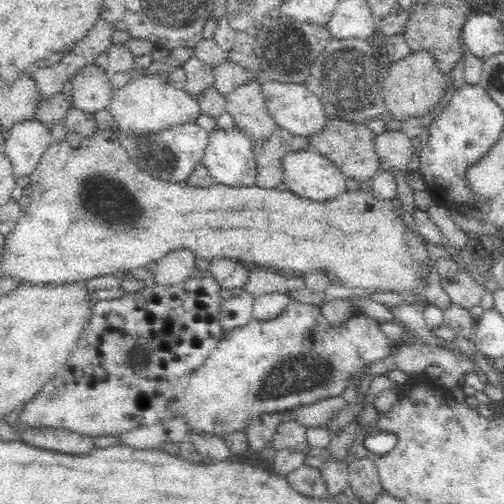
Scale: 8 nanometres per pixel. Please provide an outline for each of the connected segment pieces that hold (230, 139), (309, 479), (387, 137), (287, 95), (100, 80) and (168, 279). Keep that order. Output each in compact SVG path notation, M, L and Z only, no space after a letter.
M236 126L217 127L209 132L201 164L210 171L217 183L228 186L251 185L258 178L254 142Z
M300 464L285 476L294 491L309 497L328 498L328 483L323 480L320 468Z
M390 130L376 136L376 150L388 167L406 170L416 152L416 141L402 130Z
M263 80L261 90L265 95L270 116L278 127L288 129L292 134L308 137L322 132L331 116L326 114L322 102L307 87L306 83L291 83Z
M96 63L81 68L72 80L72 107L89 113L107 109L115 92L110 80L112 73Z
M190 247L169 250L152 265L153 278L164 285L182 282L196 270L198 253Z

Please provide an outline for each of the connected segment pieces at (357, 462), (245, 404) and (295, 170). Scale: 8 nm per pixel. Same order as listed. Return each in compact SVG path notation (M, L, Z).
M356 456L349 465L349 486L355 496L372 503L382 490L377 463L368 456Z
M304 293L291 295L288 304L277 314L274 318L266 319L261 321L258 319L252 319L248 324L234 329L234 332L230 336L224 336L216 348L216 354L210 356L210 360L206 360L206 366L202 372L196 372L192 376L190 382L191 387L184 388L182 394L178 394L178 398L172 402L172 406L168 408L168 412L164 414L161 418L169 417L173 415L176 411L180 413L186 413L188 415L188 423L190 423L191 430L196 430L197 432L210 432L211 434L218 434L223 436L229 432L235 432L238 430L243 430L245 420L252 415L259 415L262 413L275 414L281 412L290 412L296 410L298 407L305 405L314 404L315 402L320 402L329 398L334 398L343 394L344 390L350 385L358 384L362 389L366 390L375 376L370 375L370 368L378 362L386 358L390 352L392 352L397 346L390 342L388 336L380 328L380 321L374 318L370 318L367 314L356 313L345 321L338 323L337 325L332 325L332 323L326 320L326 317L322 314L322 309L320 305L309 304L308 300L304 296Z
M298 149L283 158L283 186L298 195L323 201L346 190L346 178L338 165L322 151Z

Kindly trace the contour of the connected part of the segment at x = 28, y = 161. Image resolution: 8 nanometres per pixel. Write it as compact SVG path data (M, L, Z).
M32 118L14 125L3 150L12 159L14 174L18 177L28 176L53 142L51 126L38 118Z

